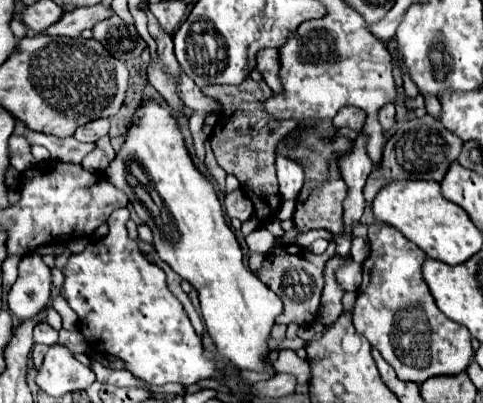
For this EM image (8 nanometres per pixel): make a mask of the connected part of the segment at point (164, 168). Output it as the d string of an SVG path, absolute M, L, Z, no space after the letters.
M146 99L138 105L136 113L130 115L130 123L126 125L126 139L114 161L106 169L106 177L128 195L138 217L152 229L154 249L158 257L166 265L170 265L172 271L176 271L182 279L190 281L190 285L198 291L208 335L216 343L220 355L234 363L238 369L274 373L274 369L262 361L262 355L268 351L266 339L270 337L276 315L282 313L282 301L250 269L244 267L240 245L224 219L216 189L212 181L192 163L184 135L180 133L180 127L168 109L152 99Z

